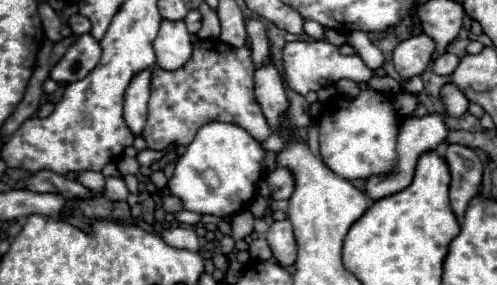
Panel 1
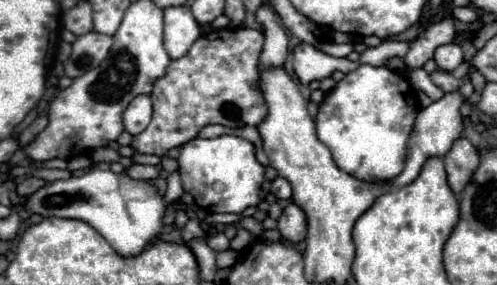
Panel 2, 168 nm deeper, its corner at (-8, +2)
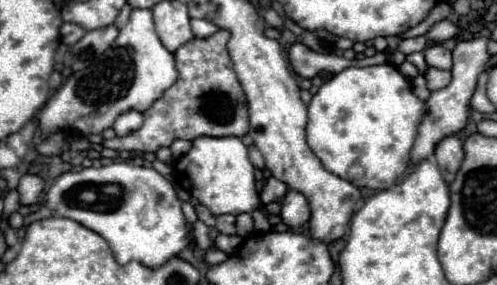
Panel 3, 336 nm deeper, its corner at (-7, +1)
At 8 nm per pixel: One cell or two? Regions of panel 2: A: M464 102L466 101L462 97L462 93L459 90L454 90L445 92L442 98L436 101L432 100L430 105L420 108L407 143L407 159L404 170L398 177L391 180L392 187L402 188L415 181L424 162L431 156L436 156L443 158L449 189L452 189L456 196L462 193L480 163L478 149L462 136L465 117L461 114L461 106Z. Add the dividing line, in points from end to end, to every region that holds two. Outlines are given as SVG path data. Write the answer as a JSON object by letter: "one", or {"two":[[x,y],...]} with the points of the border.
{"A":{"two":[[462,137],[460,136],[451,145],[443,157]]}}

